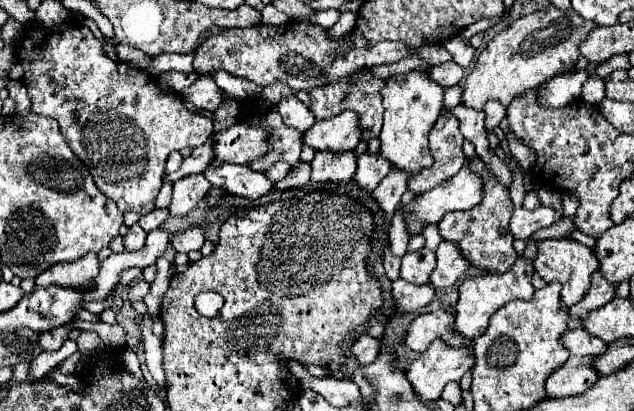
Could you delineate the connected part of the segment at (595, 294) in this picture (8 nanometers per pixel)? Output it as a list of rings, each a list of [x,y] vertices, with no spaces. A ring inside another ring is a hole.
[[[594,271],[594,275],[592,275],[592,287],[590,287],[588,295],[580,303],[576,303],[574,307],[570,307],[570,315],[582,319],[588,311],[606,305],[608,301],[612,301],[616,297],[616,287],[618,287],[616,283],[606,283],[606,279],[602,279],[598,275],[598,271]]]

